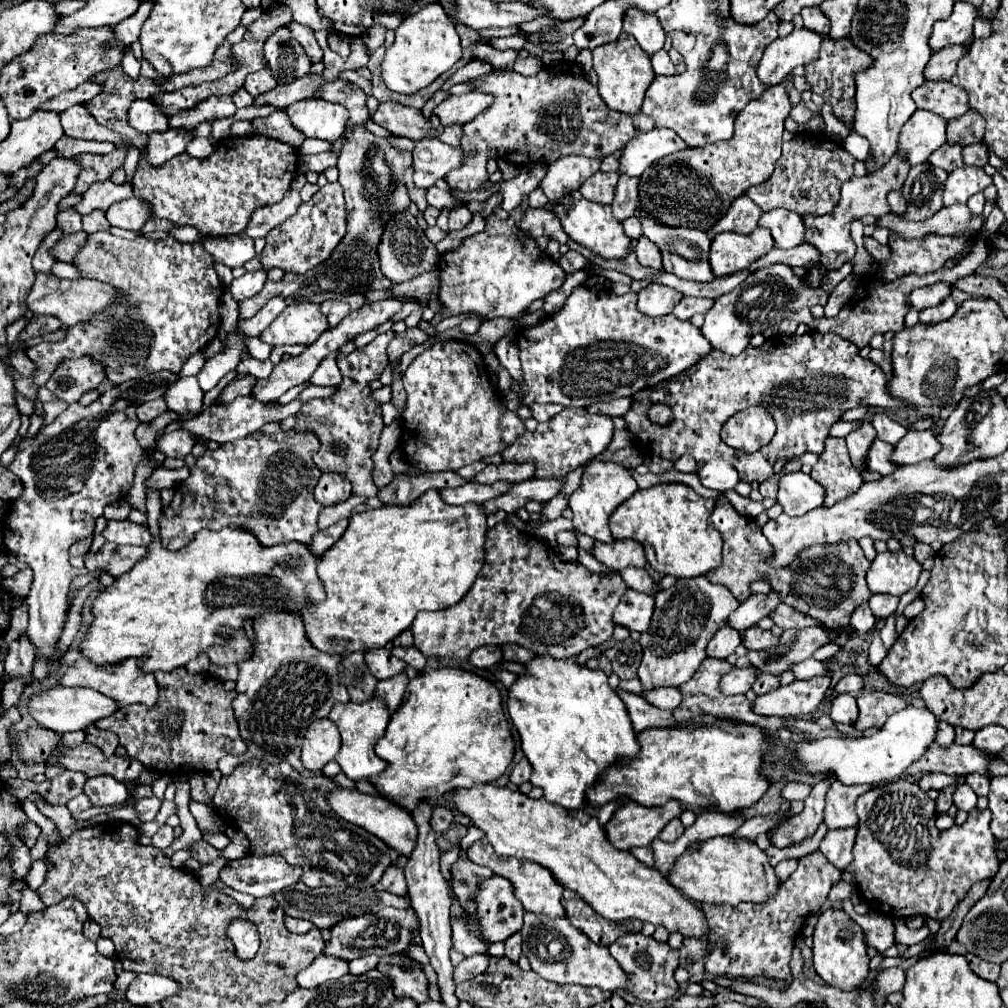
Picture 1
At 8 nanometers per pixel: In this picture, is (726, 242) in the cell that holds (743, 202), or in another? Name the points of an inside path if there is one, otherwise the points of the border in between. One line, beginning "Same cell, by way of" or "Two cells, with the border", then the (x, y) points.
Two cells, with the border (711, 240), (718, 233), (723, 232), (748, 235), (748, 233), (751, 233), (759, 226)

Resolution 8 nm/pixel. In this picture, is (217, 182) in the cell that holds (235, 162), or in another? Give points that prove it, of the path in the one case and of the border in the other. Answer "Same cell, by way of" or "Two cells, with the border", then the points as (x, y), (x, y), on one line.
Same cell, by way of (227, 186)

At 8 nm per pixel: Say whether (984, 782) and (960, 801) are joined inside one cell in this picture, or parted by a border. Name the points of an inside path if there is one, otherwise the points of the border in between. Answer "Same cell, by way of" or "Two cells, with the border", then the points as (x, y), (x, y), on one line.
Two cells, with the border (965, 782), (968, 783), (968, 785), (970, 785), (972, 791), (974, 791), (974, 793), (976, 793), (976, 795), (979, 797)

